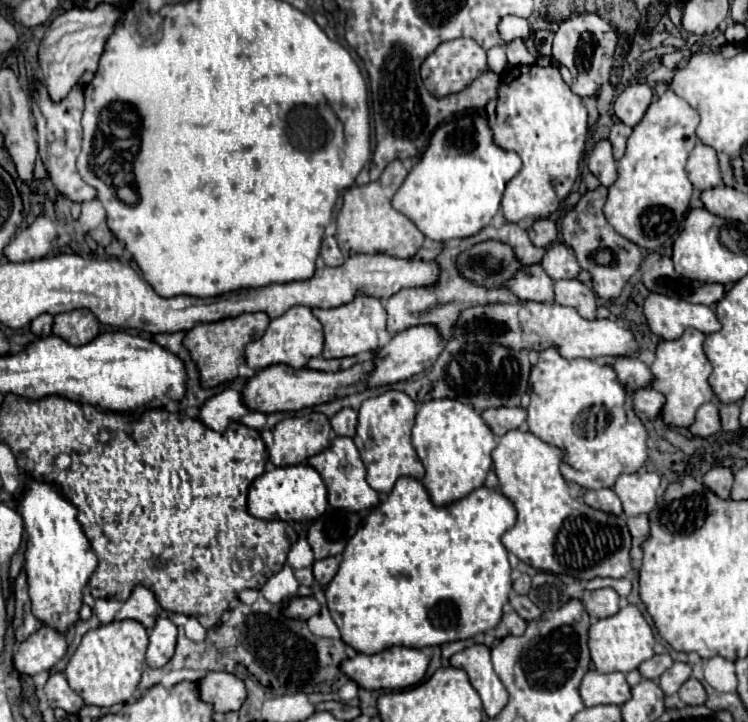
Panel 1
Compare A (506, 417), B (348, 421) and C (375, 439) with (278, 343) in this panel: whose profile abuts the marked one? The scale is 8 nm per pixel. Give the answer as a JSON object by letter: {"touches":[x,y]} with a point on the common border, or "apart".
{"A":"apart","B":"apart","C":"apart"}

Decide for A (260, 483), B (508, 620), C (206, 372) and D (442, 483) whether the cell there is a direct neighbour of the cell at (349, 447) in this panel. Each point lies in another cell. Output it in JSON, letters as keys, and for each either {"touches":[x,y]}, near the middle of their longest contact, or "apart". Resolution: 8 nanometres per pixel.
{"A":{"touches":[322,480]},"B":"apart","C":"apart","D":"apart"}

